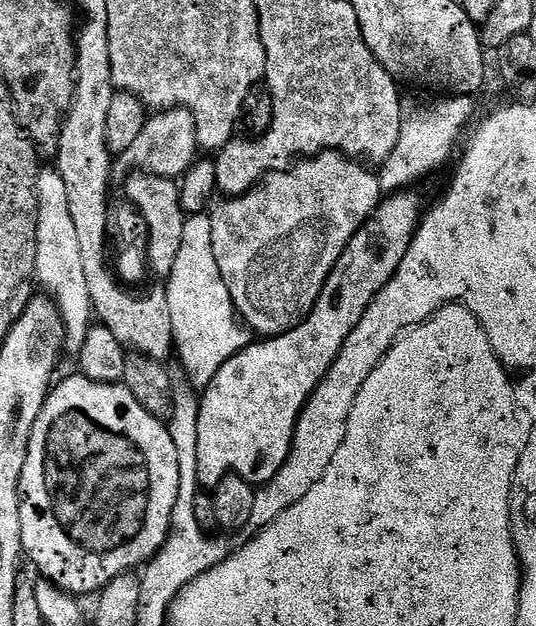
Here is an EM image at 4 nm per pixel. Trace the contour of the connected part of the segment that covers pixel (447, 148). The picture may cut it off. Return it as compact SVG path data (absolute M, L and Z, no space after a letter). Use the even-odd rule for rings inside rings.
M472 95L449 96L435 106L423 110L419 116L408 115L401 126L397 148L380 165L379 183L385 194L398 193L421 178L439 169L451 156L465 126L468 124L476 99Z

